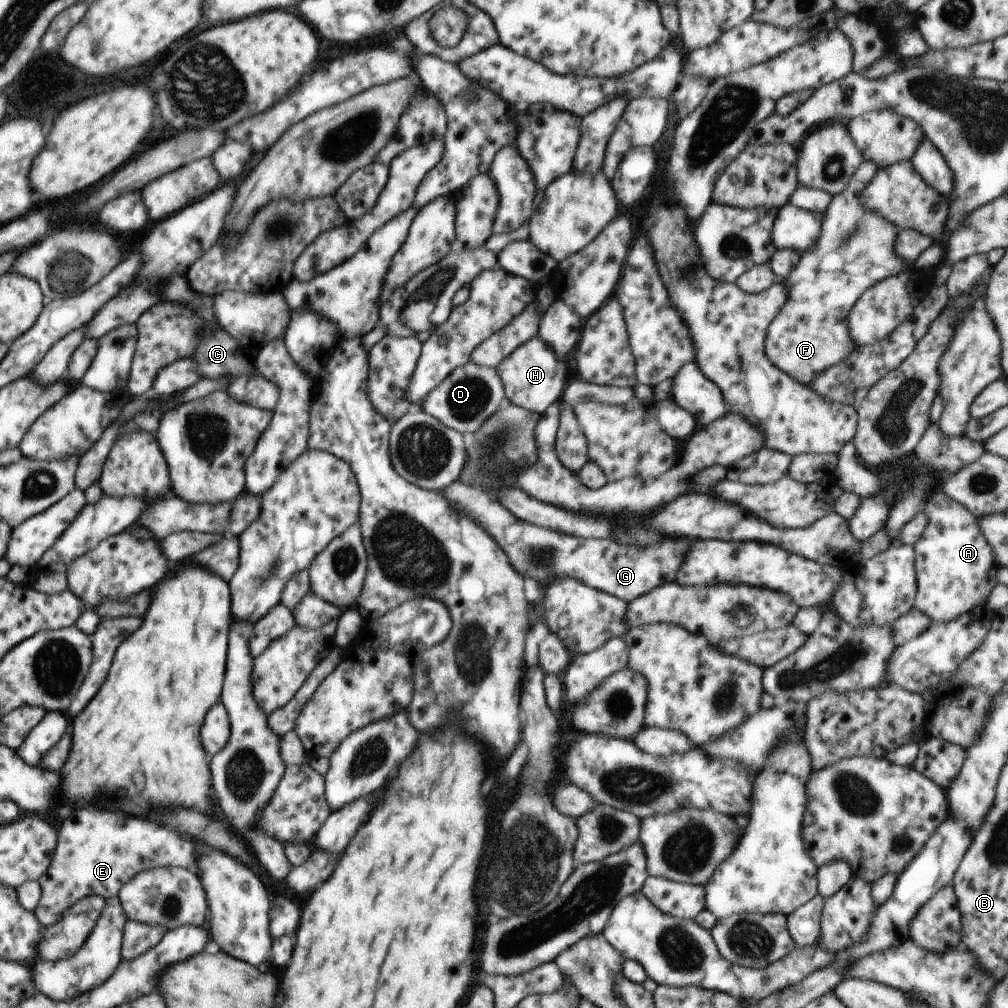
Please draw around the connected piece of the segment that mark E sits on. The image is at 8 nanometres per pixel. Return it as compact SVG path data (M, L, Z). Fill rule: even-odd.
M94 807L76 809L64 818L58 830L57 845L48 870L39 878L42 896L35 915L42 925L56 924L63 914L84 897L98 895L109 899L116 897L119 890L139 872L156 867L182 867L192 871L194 868L194 846L186 837L164 825L131 817L118 812L94 810Z

